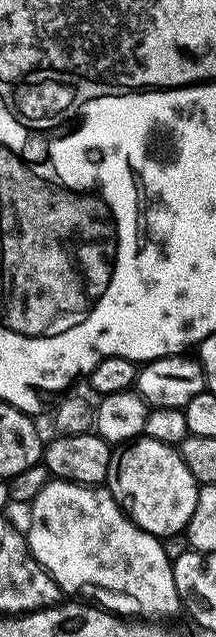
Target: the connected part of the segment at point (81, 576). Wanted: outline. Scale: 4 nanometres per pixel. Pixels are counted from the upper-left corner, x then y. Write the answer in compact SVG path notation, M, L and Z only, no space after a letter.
M55 478L49 479L38 498L30 505L32 521L26 527L28 549L32 557L48 571L50 578L60 587L61 593L80 592L83 588L105 588L108 592L121 592L136 600L145 617L181 615L182 605L178 598L178 586L174 586L172 561L166 558L161 537L142 530L118 506L107 487L75 484Z

